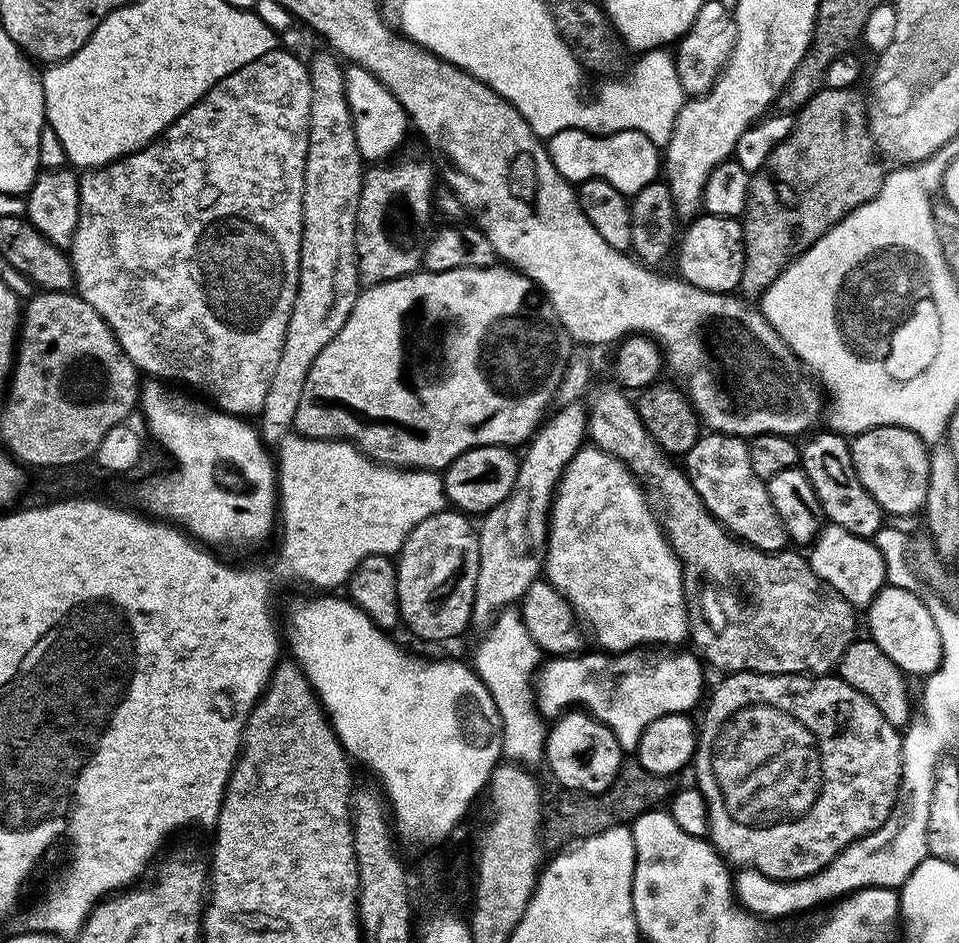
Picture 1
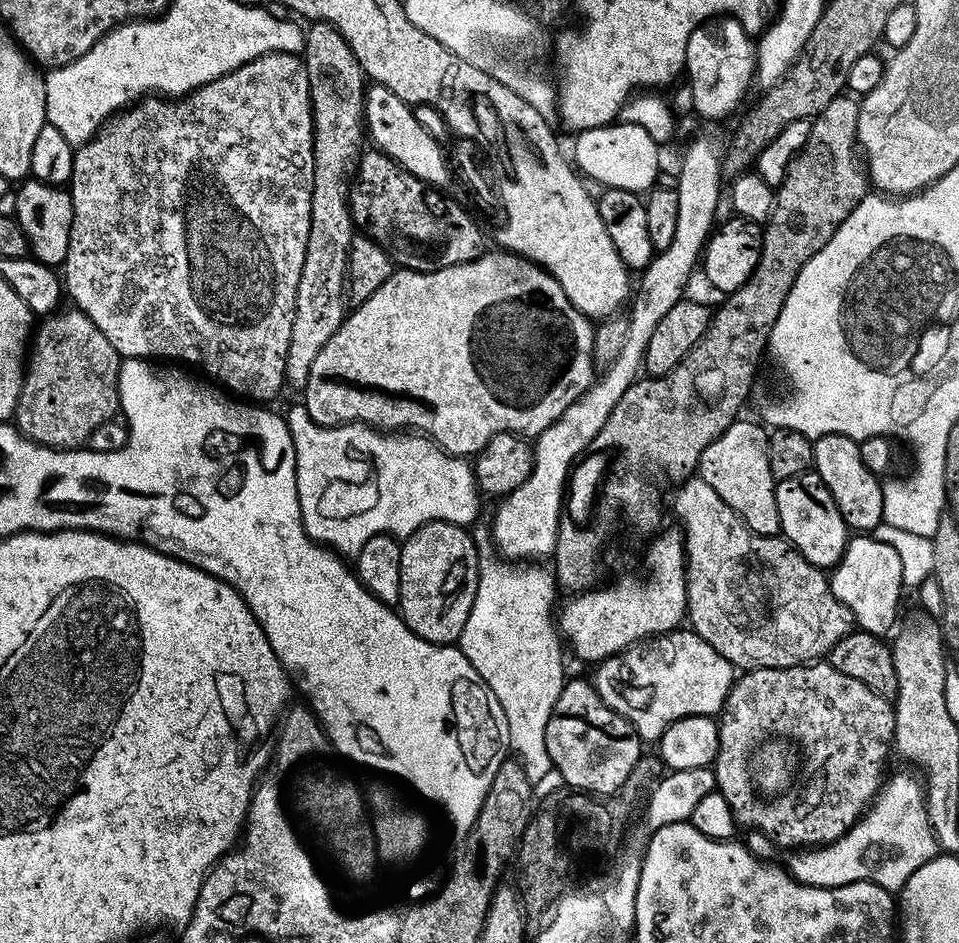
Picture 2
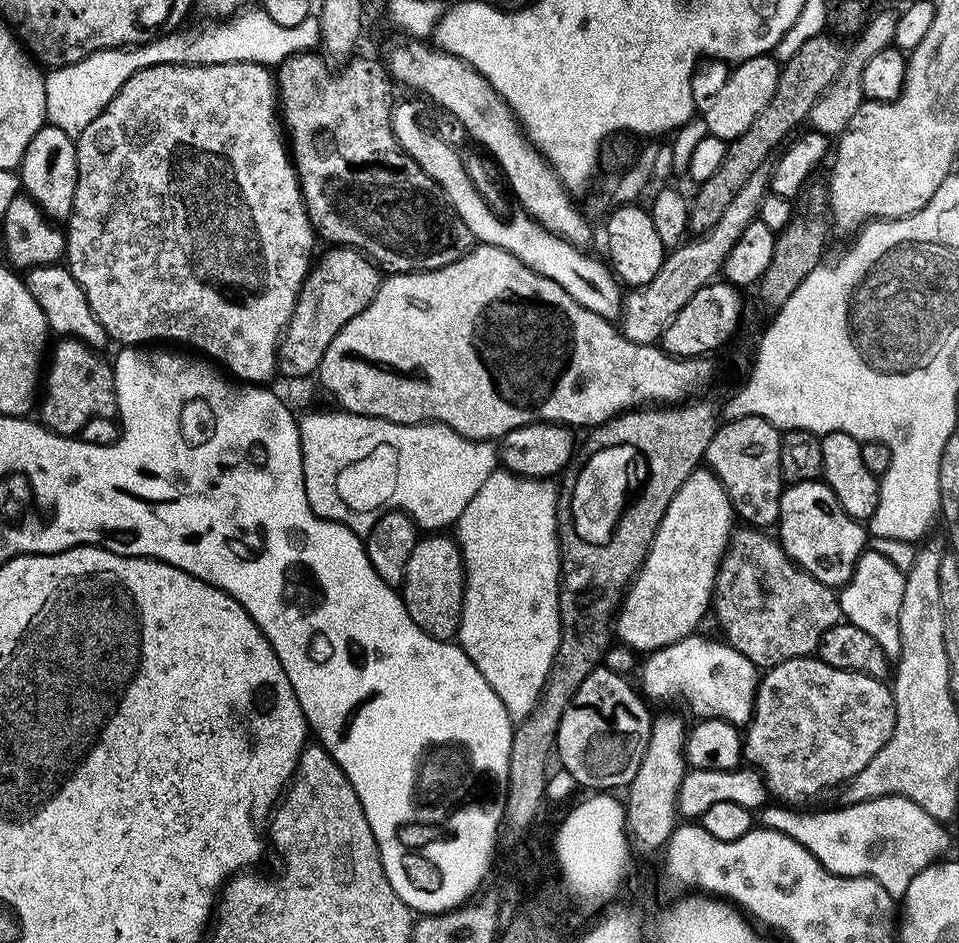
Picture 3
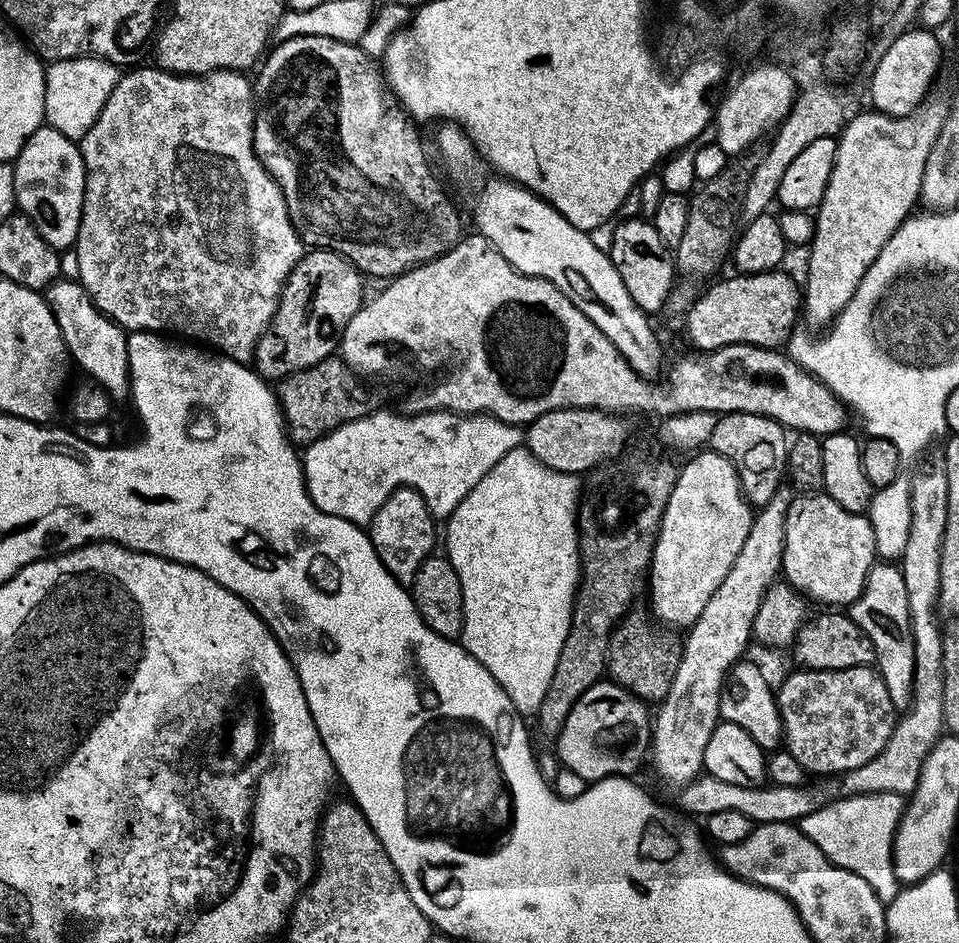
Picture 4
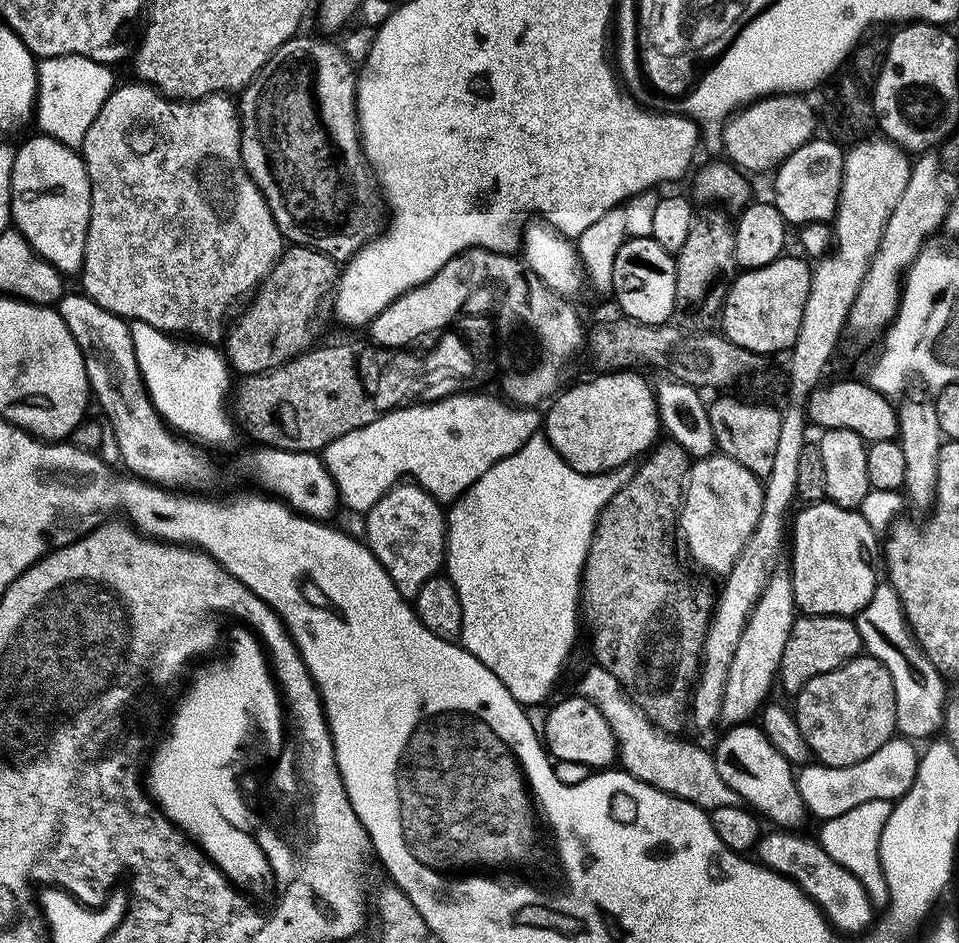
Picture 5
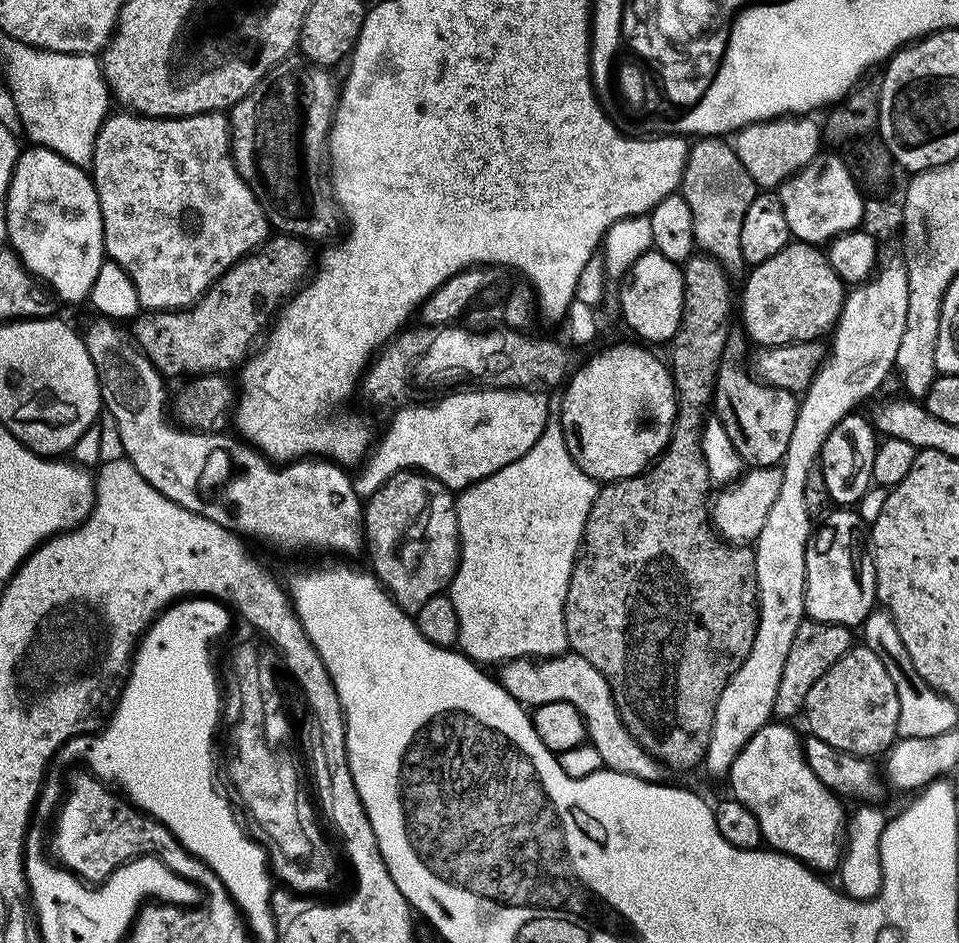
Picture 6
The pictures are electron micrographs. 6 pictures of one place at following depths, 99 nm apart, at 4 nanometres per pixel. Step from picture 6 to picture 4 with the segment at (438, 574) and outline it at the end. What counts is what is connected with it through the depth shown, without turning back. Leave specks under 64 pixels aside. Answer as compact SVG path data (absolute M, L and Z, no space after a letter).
M396 488L390 498L374 514L370 525L372 545L386 570L399 584L411 585L412 579L418 574L418 566L427 556L433 555L435 544L438 544L437 521L431 510L426 506L420 492L413 488Z

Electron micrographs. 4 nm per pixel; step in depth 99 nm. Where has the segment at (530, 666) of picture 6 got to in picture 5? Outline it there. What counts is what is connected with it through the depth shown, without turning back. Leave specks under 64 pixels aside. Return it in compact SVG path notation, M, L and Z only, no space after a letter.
M591 666L580 676L579 695L585 696L598 710L606 722L610 722L610 730L614 730L618 764L623 771L634 778L638 778L647 785L652 785L666 794L688 800L711 813L718 810L718 806L738 806L742 803L740 795L722 779L718 774L715 755L696 744L686 744L680 738L673 738L661 728L655 728L636 708L636 703L631 696L624 693L623 686L605 668Z

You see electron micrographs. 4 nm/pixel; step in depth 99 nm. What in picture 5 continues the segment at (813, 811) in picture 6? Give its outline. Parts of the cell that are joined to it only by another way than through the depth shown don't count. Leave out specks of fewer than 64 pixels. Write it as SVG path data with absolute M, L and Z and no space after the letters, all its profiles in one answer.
M745 722L727 729L728 733L714 747L718 774L730 790L740 795L747 807L755 810L765 821L773 820L780 830L796 830L801 826L806 809L802 794L796 785L794 766L768 741L767 736L755 723Z

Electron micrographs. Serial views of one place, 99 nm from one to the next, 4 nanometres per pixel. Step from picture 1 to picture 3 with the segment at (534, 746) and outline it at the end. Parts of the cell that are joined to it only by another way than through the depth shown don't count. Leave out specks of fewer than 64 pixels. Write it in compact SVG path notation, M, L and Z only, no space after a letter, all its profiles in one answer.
M497 470L482 482L482 490L470 498L470 506L454 525L454 539L464 559L464 609L458 643L516 722L531 715L540 701L560 641L560 537L552 484L551 479L531 480Z

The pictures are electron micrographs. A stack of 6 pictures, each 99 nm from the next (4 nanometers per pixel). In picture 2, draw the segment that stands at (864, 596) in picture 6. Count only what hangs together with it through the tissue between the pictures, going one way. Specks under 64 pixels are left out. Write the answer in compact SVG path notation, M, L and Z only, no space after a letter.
M813 470L779 481L776 486L776 501L784 539L789 540L802 554L802 558L806 558L806 562L810 562L815 568L835 568L844 556L850 529L820 475Z

